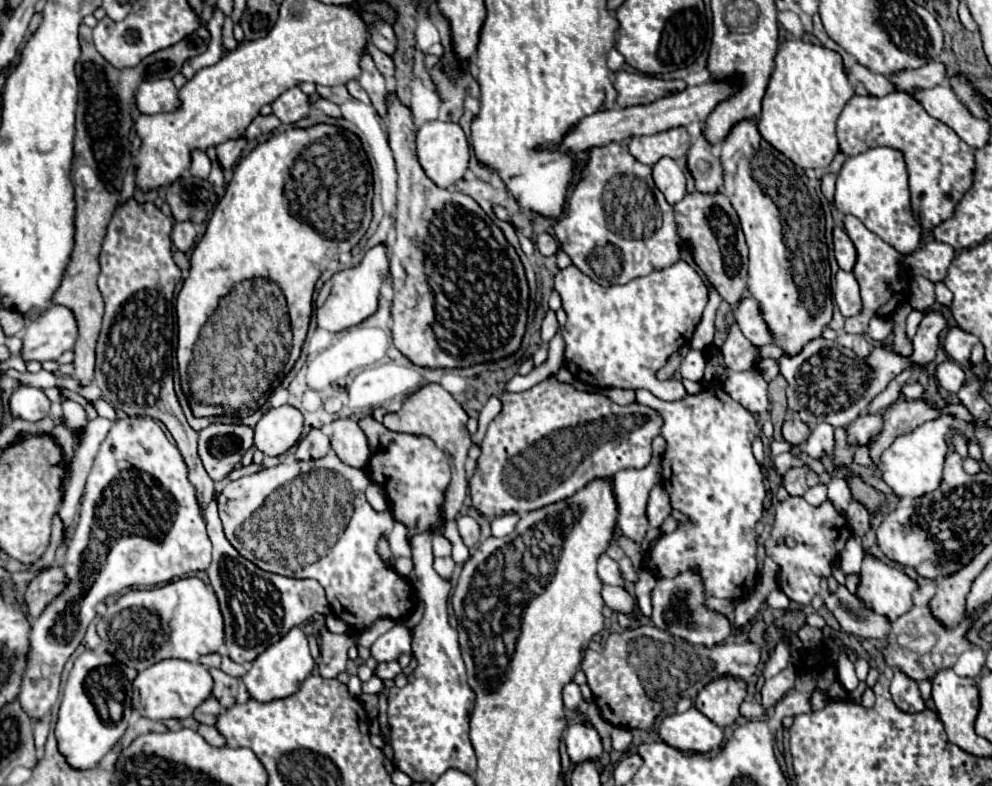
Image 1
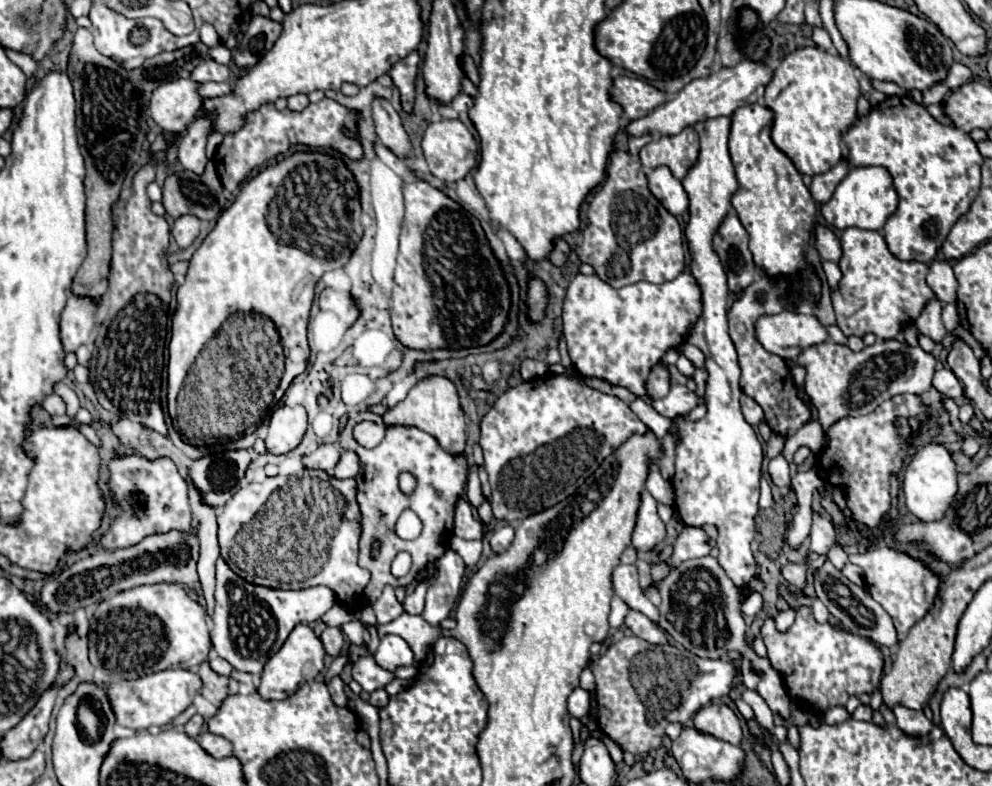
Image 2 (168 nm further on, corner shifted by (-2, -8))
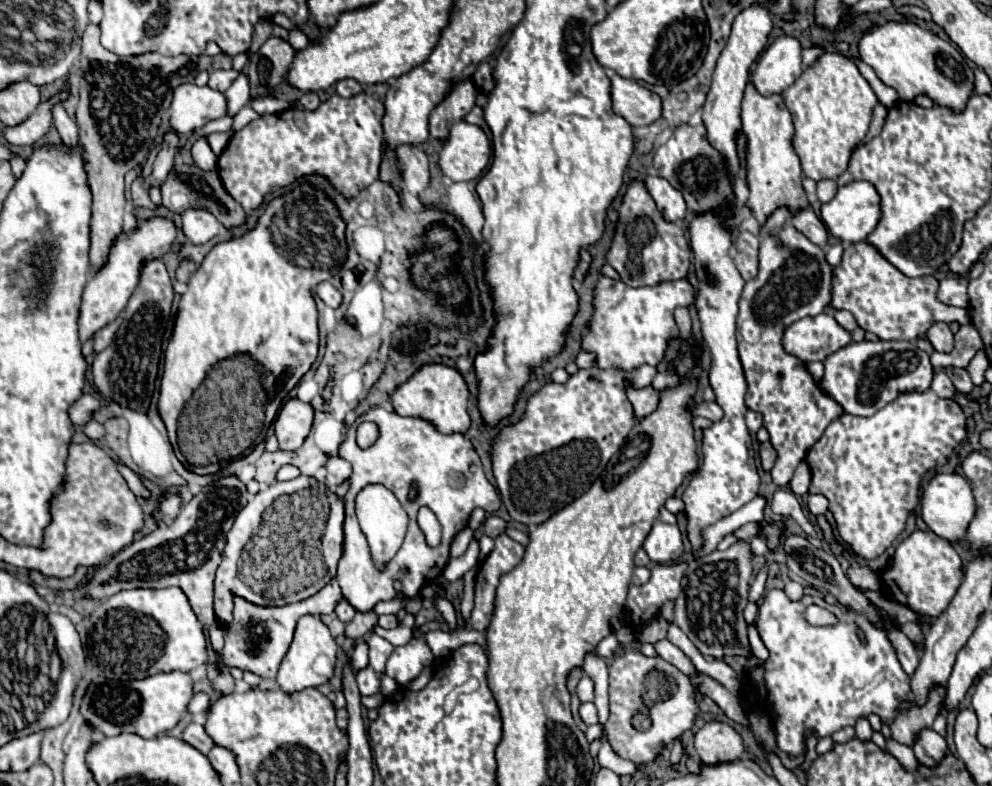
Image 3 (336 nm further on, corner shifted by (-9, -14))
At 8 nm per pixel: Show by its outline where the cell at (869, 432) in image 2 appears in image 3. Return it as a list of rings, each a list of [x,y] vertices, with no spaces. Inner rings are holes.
[[[905,392],[869,418],[843,414],[827,426],[823,436],[805,456],[805,462],[811,468],[809,494],[823,494],[829,500],[829,510],[837,522],[839,536],[859,558],[873,560],[905,530],[909,514],[913,514],[919,504],[919,490],[925,474],[943,468],[965,438],[967,422],[961,406],[951,398],[939,398],[935,392]]]

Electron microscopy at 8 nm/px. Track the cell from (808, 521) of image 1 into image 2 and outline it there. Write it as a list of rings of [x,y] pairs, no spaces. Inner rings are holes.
[[[796,562],[796,564],[786,564],[786,566],[782,566],[780,568],[782,570],[782,576],[784,576],[784,580],[788,582],[788,586],[796,592],[796,594],[800,594],[800,592],[804,592],[804,588],[806,588],[806,582],[808,582],[808,570],[810,570],[810,566],[806,564],[806,562]]]

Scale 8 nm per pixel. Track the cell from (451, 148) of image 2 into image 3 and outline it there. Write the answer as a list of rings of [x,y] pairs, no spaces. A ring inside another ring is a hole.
[[[465,120],[453,124],[449,140],[443,144],[439,166],[455,182],[477,178],[491,158],[491,144],[483,128]]]

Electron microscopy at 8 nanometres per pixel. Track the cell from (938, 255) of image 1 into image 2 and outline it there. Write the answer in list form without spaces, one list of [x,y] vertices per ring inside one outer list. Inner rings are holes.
[[[934,260],[928,266],[926,282],[932,288],[932,292],[938,296],[940,302],[956,302],[956,286],[958,286],[958,282],[956,282],[952,266],[948,262]]]

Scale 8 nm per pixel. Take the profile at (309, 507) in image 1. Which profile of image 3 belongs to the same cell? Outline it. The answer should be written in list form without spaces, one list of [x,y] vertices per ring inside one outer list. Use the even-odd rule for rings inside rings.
[[[309,476],[275,482],[247,502],[227,534],[223,562],[217,568],[213,610],[221,626],[233,620],[235,596],[257,606],[285,606],[317,594],[335,578],[337,560],[341,558],[341,540],[327,542],[329,550],[323,552],[323,534],[331,504],[343,504],[343,500]]]

